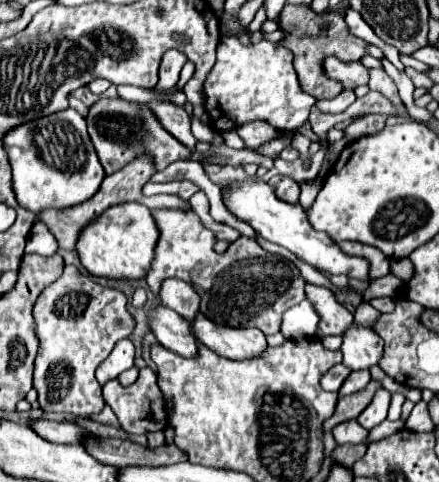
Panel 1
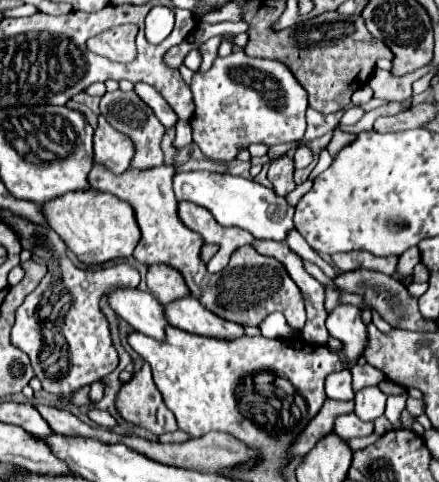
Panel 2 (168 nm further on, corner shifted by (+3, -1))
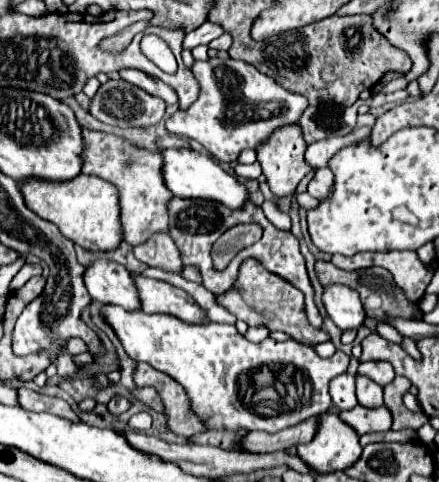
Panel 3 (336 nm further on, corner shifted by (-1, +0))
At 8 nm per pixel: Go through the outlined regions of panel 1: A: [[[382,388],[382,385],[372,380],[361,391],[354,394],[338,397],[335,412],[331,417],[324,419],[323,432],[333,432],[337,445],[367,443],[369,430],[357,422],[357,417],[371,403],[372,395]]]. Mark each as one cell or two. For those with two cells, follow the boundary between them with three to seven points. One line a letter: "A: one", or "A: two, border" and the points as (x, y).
A: two, border (356, 419), (351, 418), (339, 422), (333, 430)

